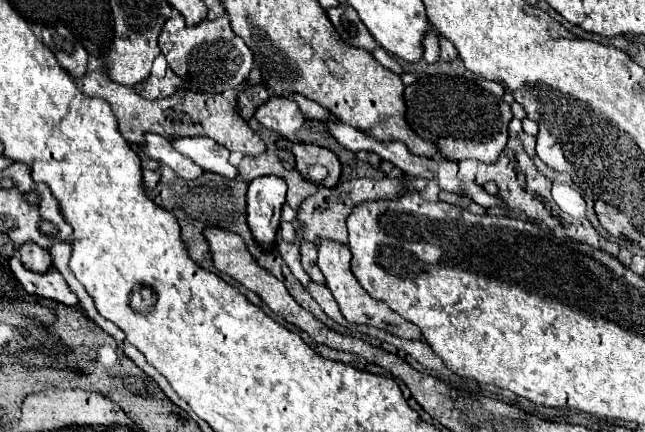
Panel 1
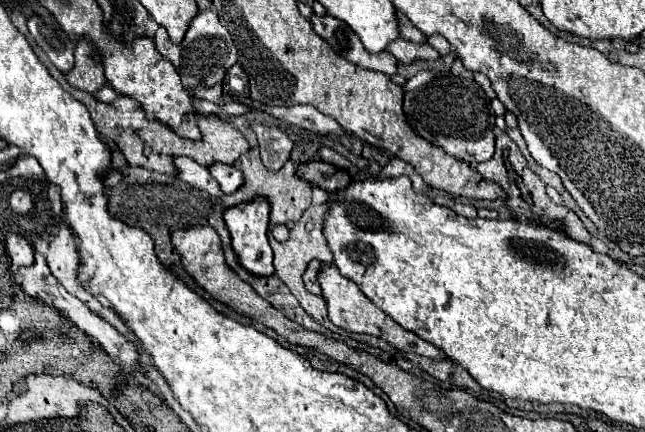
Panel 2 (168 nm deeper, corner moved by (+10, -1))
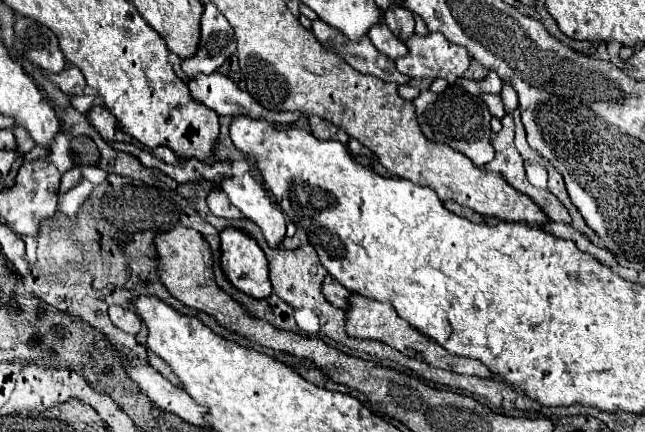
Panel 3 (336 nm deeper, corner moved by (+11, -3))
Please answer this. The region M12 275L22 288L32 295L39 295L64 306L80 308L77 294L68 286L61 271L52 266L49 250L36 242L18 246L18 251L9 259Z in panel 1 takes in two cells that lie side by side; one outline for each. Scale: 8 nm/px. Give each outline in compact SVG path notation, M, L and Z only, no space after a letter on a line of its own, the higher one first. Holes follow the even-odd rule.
M26 242L18 246L17 253L28 270L34 273L45 273L52 266L52 259L49 250L36 242Z
M17 252L9 259L9 266L12 275L27 293L52 299L52 302L62 303L64 306L80 308L79 297L56 267L51 266L45 273L34 273L24 267Z

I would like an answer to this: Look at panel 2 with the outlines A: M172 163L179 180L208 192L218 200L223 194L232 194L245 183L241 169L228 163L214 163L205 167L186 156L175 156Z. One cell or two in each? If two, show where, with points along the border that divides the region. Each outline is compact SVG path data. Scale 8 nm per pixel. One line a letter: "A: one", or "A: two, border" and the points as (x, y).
A: two, border (207, 167), (207, 171), (217, 181), (223, 193)

